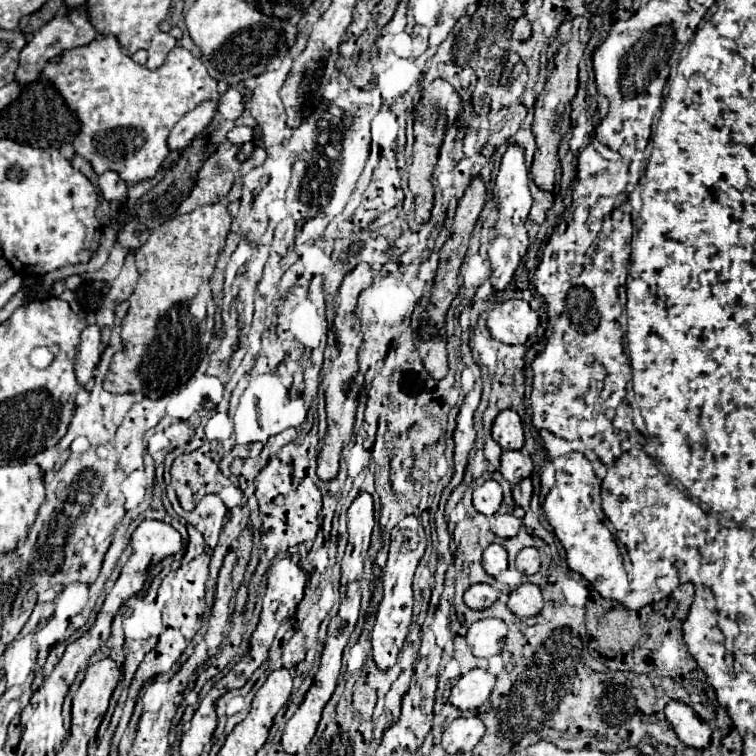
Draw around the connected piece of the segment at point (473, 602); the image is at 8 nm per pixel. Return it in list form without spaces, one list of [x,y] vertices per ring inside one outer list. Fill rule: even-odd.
[[[471,585],[465,591],[465,605],[471,609],[487,609],[499,599],[499,591],[491,585]]]

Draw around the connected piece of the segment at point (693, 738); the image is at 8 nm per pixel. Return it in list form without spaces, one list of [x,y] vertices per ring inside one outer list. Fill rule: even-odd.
[[[671,701],[665,707],[665,717],[673,725],[677,737],[687,743],[687,747],[705,749],[711,743],[711,729],[709,725],[685,703]]]

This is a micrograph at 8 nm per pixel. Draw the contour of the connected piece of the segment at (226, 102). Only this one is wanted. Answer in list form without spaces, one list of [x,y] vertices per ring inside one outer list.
[[[229,89],[223,97],[221,97],[221,105],[219,105],[219,113],[229,119],[229,121],[235,121],[243,115],[245,111],[245,101],[243,101],[243,95],[237,91],[237,89]]]

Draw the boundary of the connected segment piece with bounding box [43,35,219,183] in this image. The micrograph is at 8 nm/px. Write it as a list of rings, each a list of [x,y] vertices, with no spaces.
[[[109,35],[103,39],[95,39],[85,47],[75,47],[71,51],[65,51],[61,55],[59,63],[47,63],[43,69],[43,77],[53,81],[67,105],[77,113],[81,131],[75,137],[73,145],[75,151],[91,161],[95,173],[105,173],[109,169],[117,171],[119,177],[127,183],[139,183],[143,179],[151,179],[157,175],[159,165],[167,157],[167,135],[171,127],[187,115],[187,111],[193,111],[199,103],[211,99],[217,101],[217,81],[211,79],[207,73],[207,67],[201,63],[201,59],[193,57],[187,49],[175,47],[165,63],[157,67],[155,71],[145,69],[143,65],[135,63],[131,57],[127,57],[121,51],[119,41]]]

